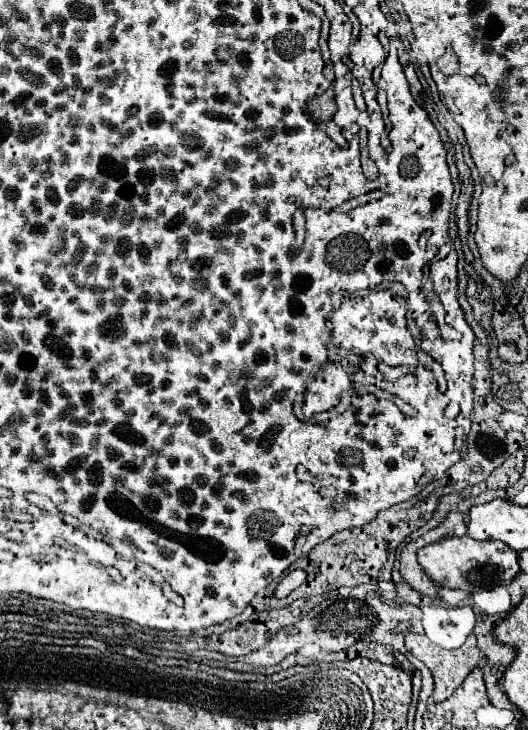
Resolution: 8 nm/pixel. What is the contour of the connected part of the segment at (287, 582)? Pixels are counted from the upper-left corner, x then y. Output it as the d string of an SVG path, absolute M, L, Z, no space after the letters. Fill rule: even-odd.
M296 569L296 571L290 571L286 577L282 577L282 581L278 583L278 587L276 587L276 591L274 591L274 595L278 597L278 599L284 599L284 597L288 597L302 581L306 579L306 573L304 571L300 571L300 569Z

